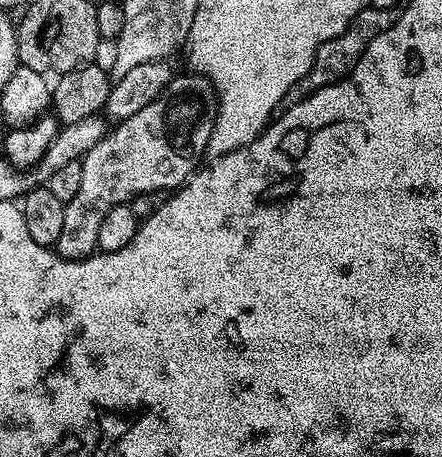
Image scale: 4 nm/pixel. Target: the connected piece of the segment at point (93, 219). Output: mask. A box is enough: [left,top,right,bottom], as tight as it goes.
[54,75,214,260]

